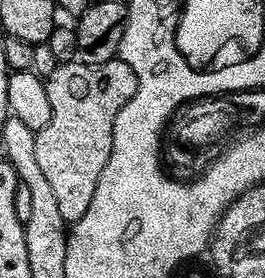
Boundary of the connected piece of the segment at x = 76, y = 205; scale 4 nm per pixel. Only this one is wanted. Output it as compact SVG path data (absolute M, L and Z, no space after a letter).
M118 56L105 64L90 66L77 60L56 65L53 76L45 79L49 92L49 124L37 131L37 161L55 194L61 216L74 224L85 216L97 180L105 172L109 152L113 148L113 124L117 112L133 100L139 90L137 72Z

